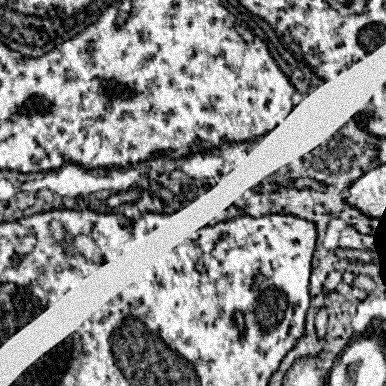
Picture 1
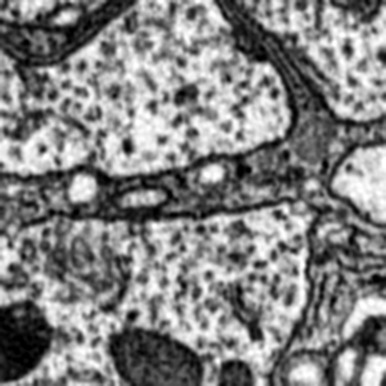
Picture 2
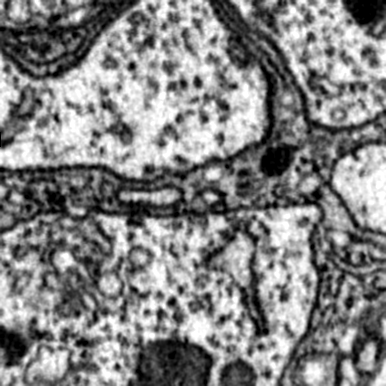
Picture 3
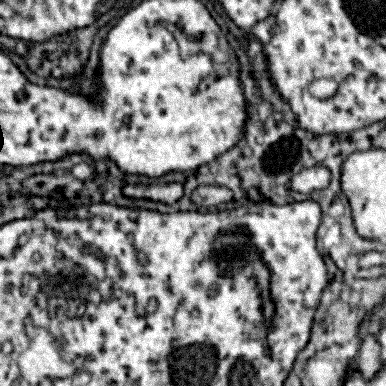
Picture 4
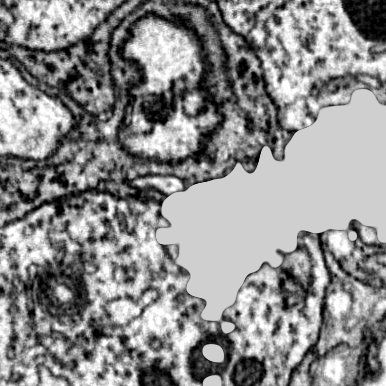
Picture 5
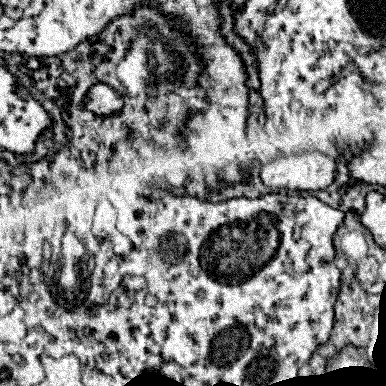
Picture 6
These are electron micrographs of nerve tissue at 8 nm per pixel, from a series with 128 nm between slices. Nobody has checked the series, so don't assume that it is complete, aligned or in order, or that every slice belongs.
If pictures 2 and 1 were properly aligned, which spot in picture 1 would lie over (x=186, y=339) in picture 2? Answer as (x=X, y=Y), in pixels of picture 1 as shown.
(x=197, y=352)

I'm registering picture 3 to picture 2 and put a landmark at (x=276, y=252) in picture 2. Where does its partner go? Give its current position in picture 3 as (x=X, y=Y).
(x=276, y=252)

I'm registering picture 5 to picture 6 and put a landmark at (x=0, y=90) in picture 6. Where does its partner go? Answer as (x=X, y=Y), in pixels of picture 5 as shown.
(x=5, y=88)

